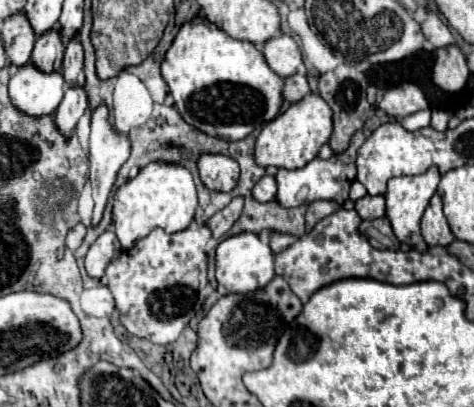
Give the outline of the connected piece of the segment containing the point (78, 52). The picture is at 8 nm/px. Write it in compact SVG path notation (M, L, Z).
M73 35L67 41L65 59L63 59L63 67L61 67L65 83L73 85L73 81L79 81L81 71L83 71L83 45L81 45L79 35Z

